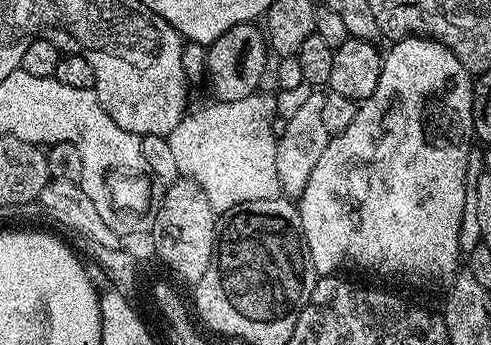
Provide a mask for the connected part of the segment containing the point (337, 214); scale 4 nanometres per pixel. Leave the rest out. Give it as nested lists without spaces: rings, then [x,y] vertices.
[[[424,34],[404,36],[392,45],[390,52],[384,53],[379,74],[379,86],[375,86],[375,94],[371,98],[360,101],[355,122],[347,126],[340,136],[329,141],[327,150],[323,150],[321,164],[311,170],[311,178],[307,178],[307,186],[301,191],[299,207],[301,210],[301,229],[305,235],[305,244],[309,247],[309,257],[318,277],[344,273],[344,268],[358,268],[361,272],[374,272],[377,276],[390,276],[393,280],[410,280],[417,284],[441,284],[453,279],[459,271],[463,253],[459,246],[459,230],[463,222],[465,209],[465,186],[470,179],[469,154],[475,144],[473,134],[473,81],[474,77],[455,58],[455,54],[446,44],[431,40]]]

